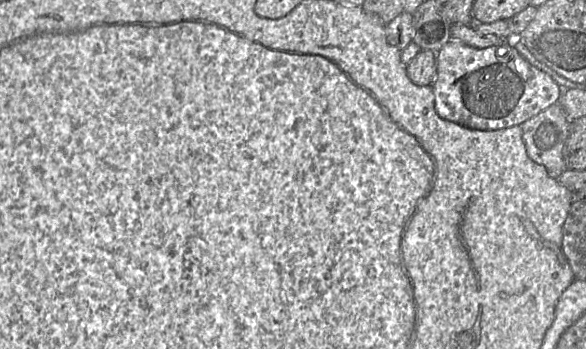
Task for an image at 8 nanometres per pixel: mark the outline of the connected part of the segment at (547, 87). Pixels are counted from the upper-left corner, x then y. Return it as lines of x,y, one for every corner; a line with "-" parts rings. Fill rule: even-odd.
512,36
502,44
487,48
475,48
461,41
448,41
437,52
437,73
432,89
435,110
441,118
478,130
499,130
520,125
557,103
563,92
563,88
550,75
531,65
516,50

